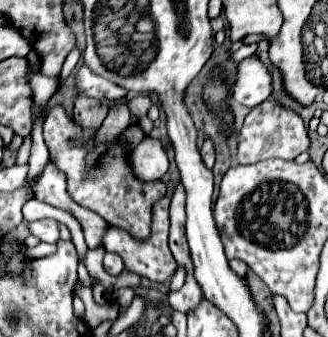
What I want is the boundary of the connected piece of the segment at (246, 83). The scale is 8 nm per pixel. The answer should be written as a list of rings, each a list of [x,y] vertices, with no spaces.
[[[257,55],[243,59],[237,65],[233,97],[245,107],[255,107],[263,103],[269,95],[271,95],[271,75],[261,63],[261,59]]]

